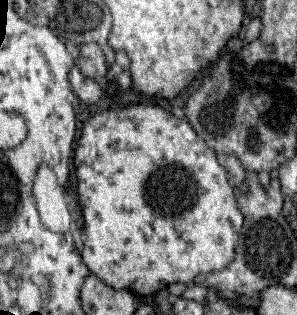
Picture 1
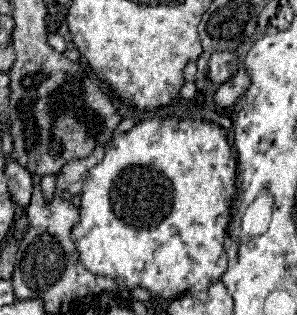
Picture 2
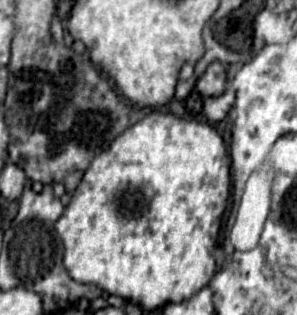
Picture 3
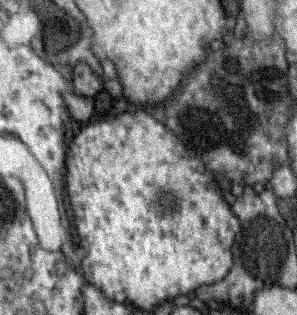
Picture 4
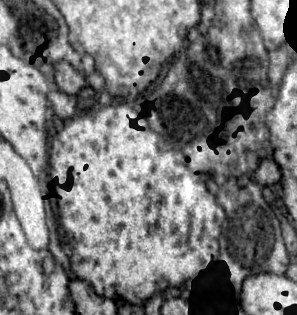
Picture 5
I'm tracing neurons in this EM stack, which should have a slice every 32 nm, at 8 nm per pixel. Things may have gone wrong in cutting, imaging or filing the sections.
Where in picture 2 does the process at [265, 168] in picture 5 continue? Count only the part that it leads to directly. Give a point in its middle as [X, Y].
[19, 180]

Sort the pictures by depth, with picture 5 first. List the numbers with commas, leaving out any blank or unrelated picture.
5, 4, 3, 1, 2

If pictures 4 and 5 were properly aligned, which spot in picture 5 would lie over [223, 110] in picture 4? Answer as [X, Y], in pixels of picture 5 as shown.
[205, 101]

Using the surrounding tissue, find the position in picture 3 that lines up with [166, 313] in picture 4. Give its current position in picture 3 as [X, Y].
[130, 313]

